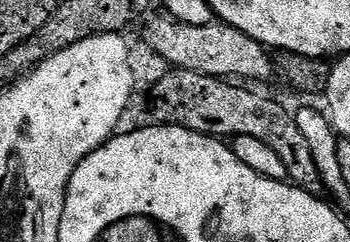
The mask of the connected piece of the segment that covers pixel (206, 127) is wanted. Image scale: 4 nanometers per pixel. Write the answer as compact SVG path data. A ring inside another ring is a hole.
M183 68L166 71L170 72L164 73L155 82L154 93L150 96L150 108L154 111L153 119L157 123L175 124L215 138L256 138L276 150L276 158L284 162L287 177L297 187L315 194L323 191L322 176L316 170L316 158L312 158L312 150L308 150L308 142L304 134L300 134L300 126L293 111L289 112L284 105L258 92L249 92L246 89L249 87L226 78L205 76Z

